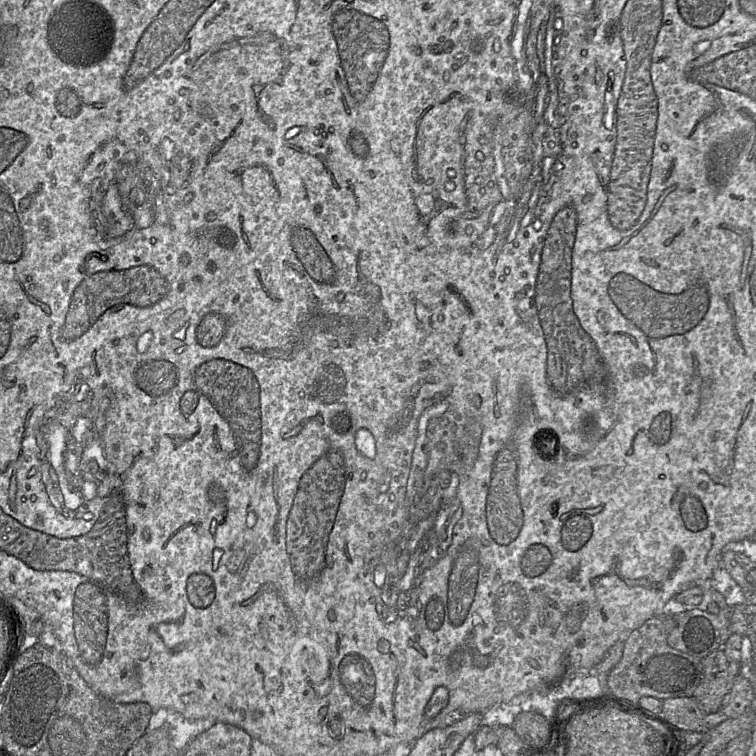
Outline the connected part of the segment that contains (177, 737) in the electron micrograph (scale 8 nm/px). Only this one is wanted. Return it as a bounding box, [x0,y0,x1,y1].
[146,708,215,751]

